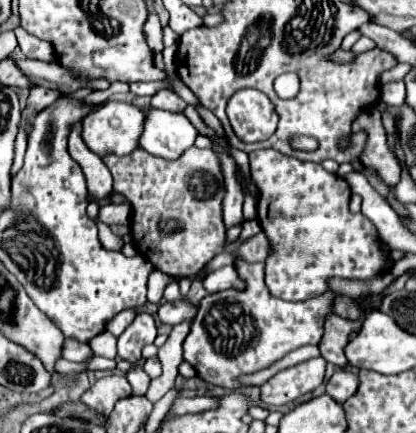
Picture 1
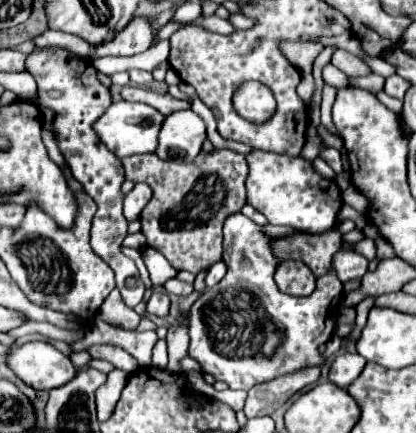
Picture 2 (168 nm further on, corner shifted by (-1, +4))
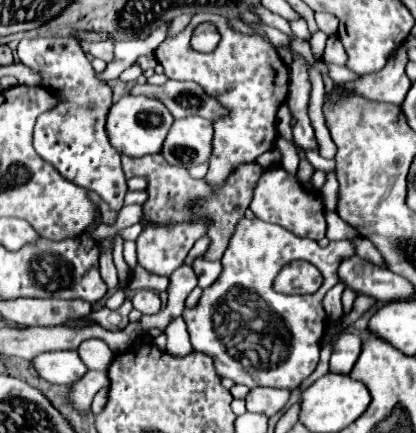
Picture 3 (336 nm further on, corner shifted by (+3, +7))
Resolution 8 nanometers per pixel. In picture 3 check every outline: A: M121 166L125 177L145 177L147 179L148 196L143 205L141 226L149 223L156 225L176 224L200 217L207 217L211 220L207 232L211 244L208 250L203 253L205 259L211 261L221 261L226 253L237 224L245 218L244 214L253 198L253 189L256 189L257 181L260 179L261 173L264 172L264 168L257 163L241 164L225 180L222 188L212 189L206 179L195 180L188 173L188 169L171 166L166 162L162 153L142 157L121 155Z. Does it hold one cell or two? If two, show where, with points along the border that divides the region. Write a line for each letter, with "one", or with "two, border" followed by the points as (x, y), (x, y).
A: one

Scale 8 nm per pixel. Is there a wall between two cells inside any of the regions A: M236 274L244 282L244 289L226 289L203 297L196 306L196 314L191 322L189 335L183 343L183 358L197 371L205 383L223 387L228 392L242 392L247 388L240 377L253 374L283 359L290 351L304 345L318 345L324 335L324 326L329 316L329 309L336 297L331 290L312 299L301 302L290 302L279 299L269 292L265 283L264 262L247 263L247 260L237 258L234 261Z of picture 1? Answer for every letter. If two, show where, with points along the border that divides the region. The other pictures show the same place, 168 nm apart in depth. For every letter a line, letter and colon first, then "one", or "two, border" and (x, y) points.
A: one

